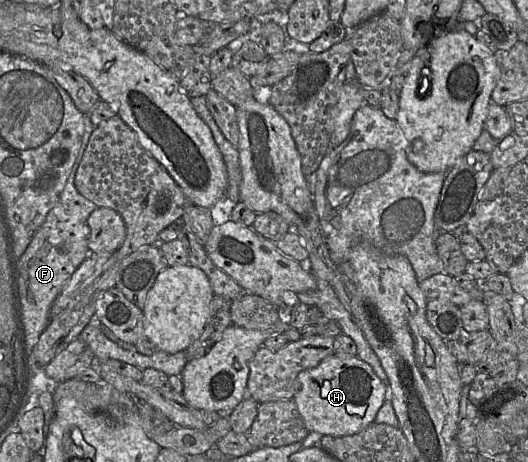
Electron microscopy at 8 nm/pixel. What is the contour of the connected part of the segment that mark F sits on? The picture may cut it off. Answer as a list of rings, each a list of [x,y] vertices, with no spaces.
[[[85,114],[82,143],[65,188],[56,205],[48,213],[45,222],[33,236],[24,254],[19,257],[21,296],[19,320],[24,329],[28,356],[32,354],[41,334],[50,322],[50,312],[54,301],[89,255],[90,228],[88,218],[98,206],[79,193],[75,186],[75,178],[95,127],[89,116]]]

